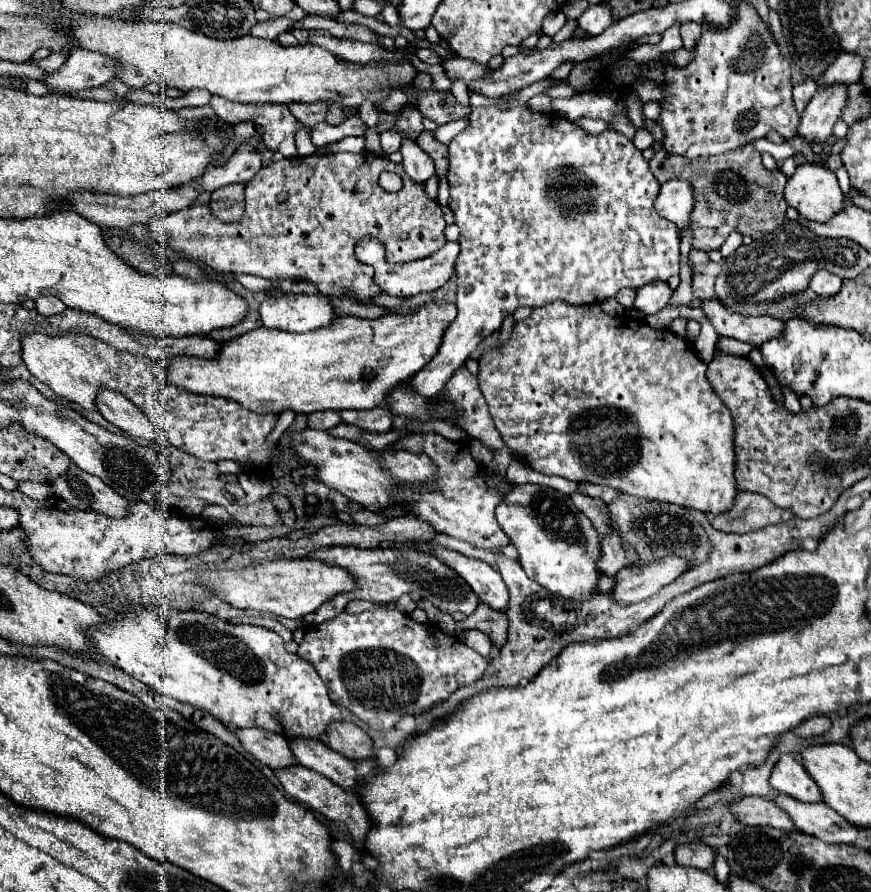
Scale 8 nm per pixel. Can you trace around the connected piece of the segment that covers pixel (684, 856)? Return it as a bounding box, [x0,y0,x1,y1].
[675,843,715,869]

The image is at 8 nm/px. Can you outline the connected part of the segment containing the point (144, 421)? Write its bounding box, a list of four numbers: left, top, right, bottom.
[97,389,165,447]

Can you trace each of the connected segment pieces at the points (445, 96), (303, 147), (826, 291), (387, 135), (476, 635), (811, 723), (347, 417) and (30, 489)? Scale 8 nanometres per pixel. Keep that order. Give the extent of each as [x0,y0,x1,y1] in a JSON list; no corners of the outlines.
[[417,89,471,125],[295,129,317,157],[811,269,843,297],[379,129,401,153],[463,629,491,657],[795,715,831,739],[341,407,393,433],[18,481,53,501]]

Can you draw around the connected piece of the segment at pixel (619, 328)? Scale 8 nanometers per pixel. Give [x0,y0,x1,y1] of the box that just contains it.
[479,303,737,515]

